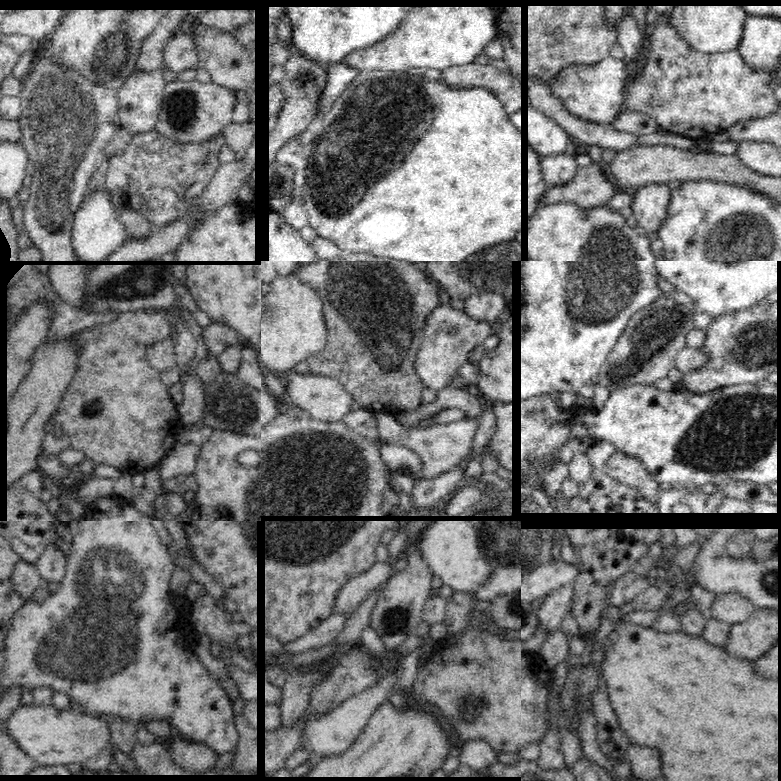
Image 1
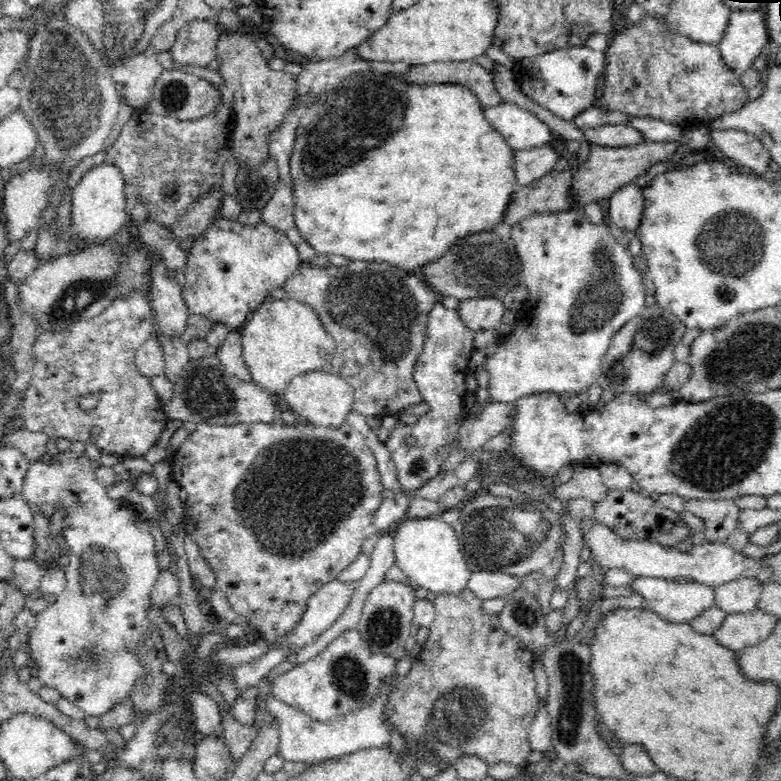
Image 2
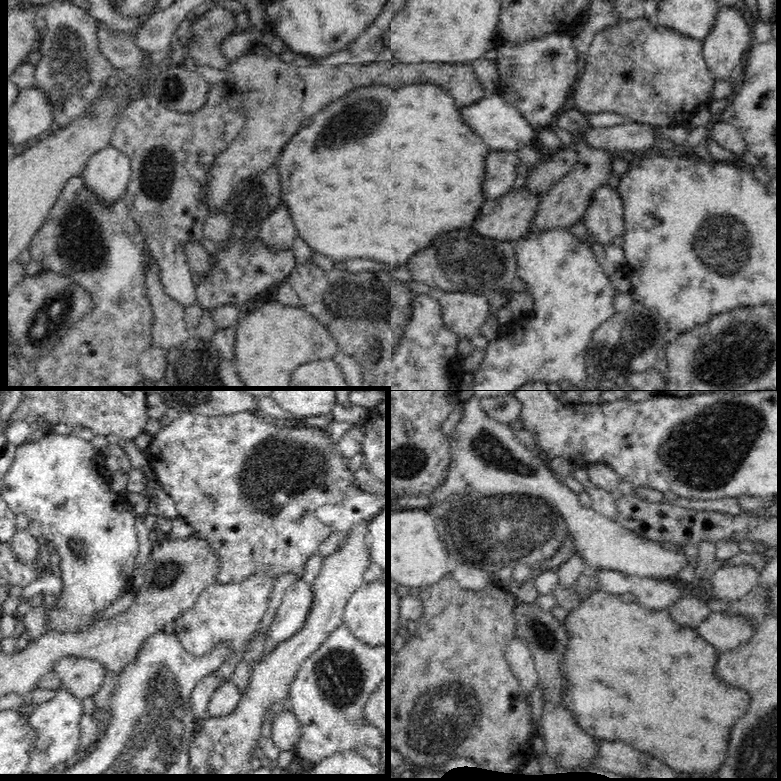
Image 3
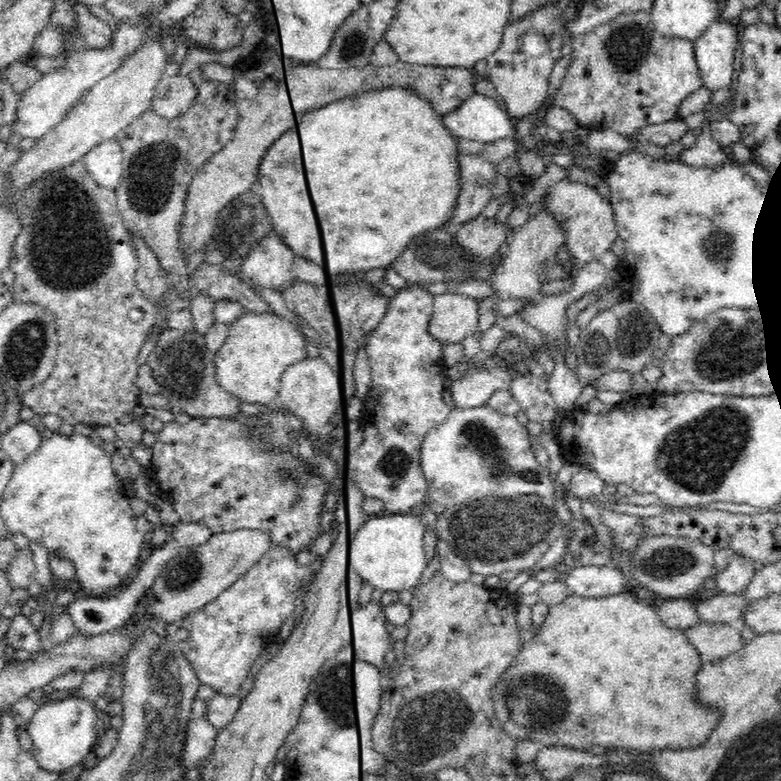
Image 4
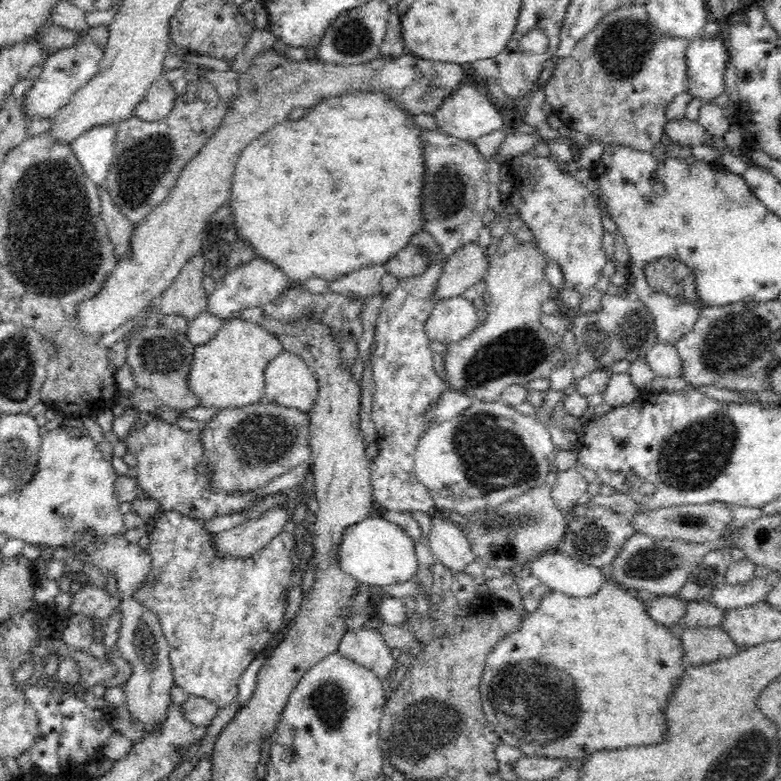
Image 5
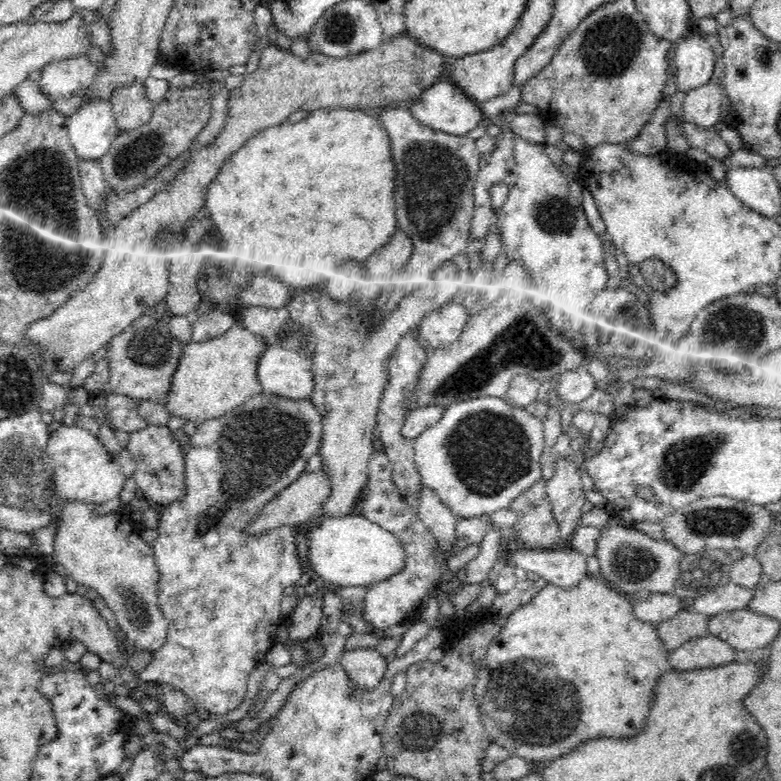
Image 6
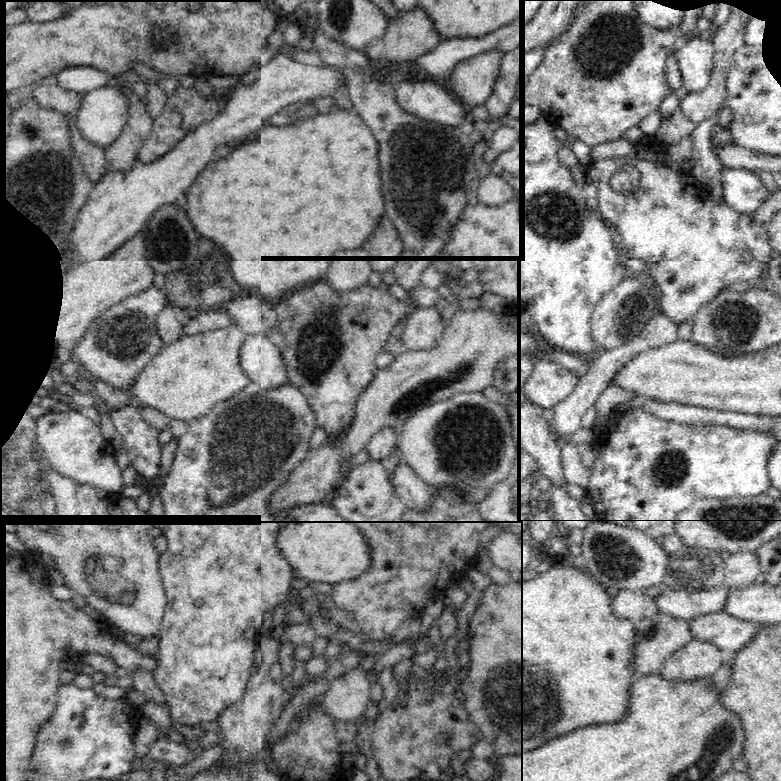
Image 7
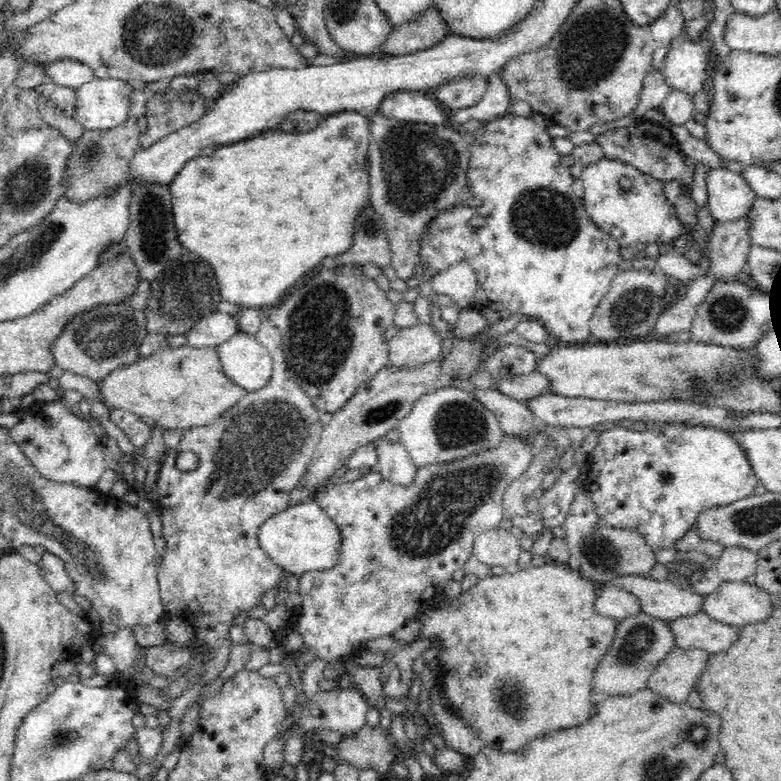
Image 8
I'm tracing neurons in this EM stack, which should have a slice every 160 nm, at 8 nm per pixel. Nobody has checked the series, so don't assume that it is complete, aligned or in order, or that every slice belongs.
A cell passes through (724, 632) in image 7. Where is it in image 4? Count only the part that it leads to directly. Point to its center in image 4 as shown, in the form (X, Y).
(776, 613)

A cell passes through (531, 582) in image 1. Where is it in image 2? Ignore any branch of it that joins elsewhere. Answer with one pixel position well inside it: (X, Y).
(487, 586)

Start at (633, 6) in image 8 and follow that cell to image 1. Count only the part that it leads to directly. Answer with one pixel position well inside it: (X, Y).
(711, 22)

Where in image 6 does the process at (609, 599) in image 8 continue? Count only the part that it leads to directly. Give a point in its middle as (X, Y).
(659, 607)

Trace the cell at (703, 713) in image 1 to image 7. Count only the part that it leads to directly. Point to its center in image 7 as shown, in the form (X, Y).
(547, 656)

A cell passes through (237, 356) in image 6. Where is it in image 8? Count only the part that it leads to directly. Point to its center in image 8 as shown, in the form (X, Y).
(182, 388)

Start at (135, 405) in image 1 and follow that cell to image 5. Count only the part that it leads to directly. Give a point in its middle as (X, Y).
(50, 247)

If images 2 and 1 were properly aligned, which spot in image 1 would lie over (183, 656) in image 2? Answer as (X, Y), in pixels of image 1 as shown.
(179, 650)

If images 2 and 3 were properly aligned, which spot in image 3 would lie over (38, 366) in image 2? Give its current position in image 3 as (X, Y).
(46, 361)

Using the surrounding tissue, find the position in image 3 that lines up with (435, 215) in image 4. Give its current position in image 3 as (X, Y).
(437, 213)

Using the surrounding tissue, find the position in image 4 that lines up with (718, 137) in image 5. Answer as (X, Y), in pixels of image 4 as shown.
(716, 137)

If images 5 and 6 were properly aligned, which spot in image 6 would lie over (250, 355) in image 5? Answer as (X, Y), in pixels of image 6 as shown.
(255, 356)

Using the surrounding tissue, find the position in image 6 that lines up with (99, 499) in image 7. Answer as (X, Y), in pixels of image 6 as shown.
(103, 506)

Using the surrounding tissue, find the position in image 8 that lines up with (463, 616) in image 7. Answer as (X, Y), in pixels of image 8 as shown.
(463, 614)

